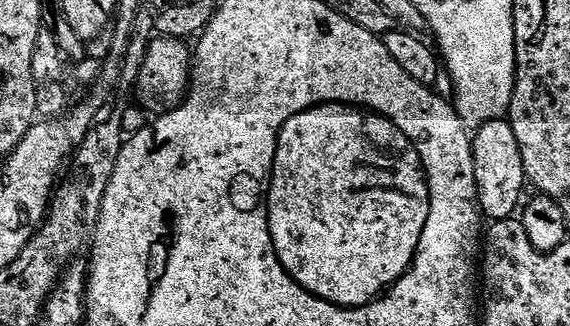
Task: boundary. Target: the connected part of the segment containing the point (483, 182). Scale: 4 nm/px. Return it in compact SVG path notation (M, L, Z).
M509 120L488 121L473 134L474 178L478 184L478 204L481 212L490 216L491 222L513 218L518 212L522 188L527 188L528 178L522 162L522 149Z

